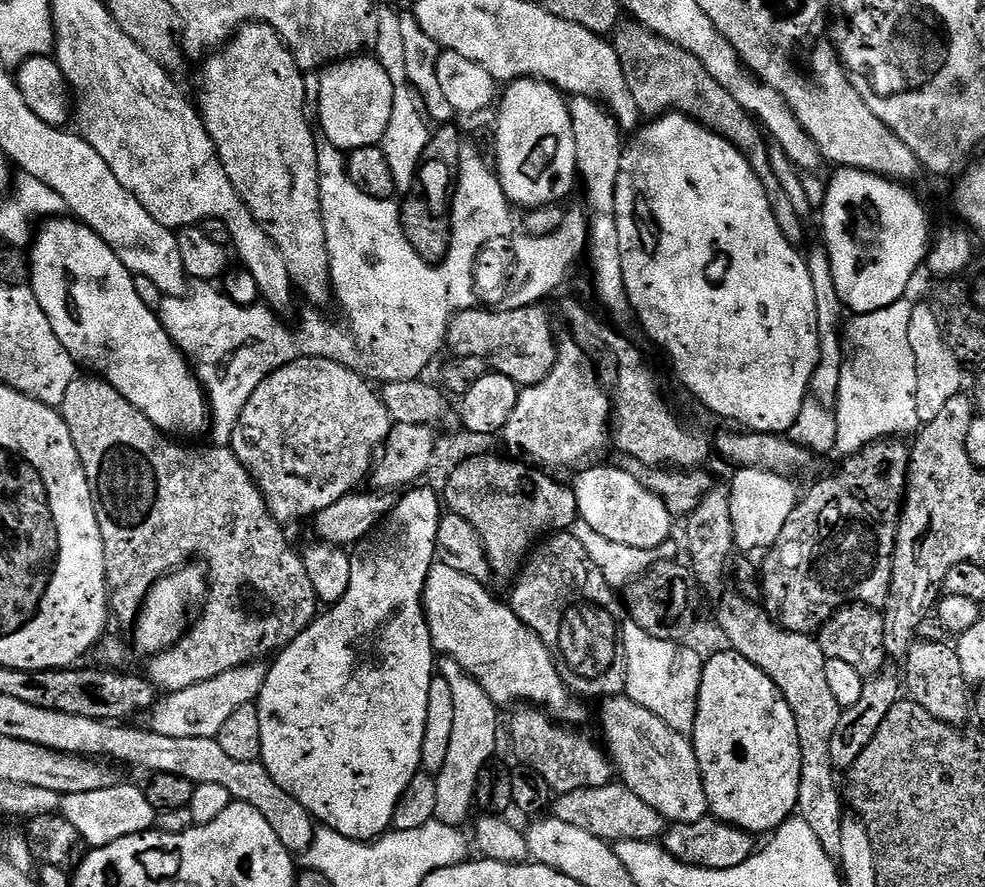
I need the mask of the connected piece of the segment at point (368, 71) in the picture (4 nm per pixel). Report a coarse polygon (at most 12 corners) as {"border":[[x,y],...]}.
{"border":[[371,55],[319,73],[323,139],[379,145],[392,81]]}

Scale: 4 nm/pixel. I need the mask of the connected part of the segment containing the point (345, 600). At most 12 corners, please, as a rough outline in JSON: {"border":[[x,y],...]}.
{"border":[[439,495],[271,661],[259,763],[371,842],[422,768]]}

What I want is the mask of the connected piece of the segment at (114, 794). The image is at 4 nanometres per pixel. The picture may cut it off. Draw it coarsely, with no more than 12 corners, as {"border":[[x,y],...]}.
{"border":[[143,789],[63,795],[60,814],[91,849],[151,831]]}

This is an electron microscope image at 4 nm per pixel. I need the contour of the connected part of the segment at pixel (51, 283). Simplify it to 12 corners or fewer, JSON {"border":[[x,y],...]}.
{"border":[[41,223],[30,287],[58,342],[172,438],[203,389],[128,267]]}

